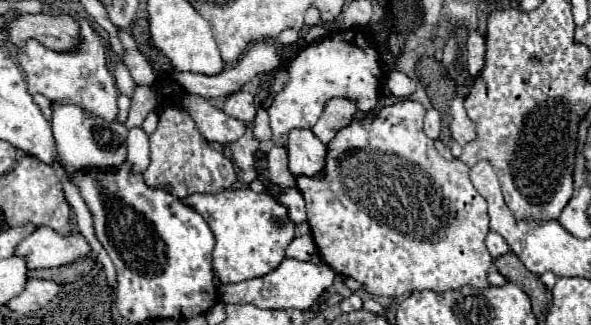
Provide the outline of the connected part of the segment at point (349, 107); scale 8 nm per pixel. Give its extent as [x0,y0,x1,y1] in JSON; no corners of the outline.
[312,98,356,144]

